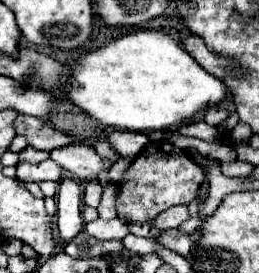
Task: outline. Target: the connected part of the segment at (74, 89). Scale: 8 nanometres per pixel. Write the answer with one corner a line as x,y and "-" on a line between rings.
133,31
125,37
119,37
95,51
83,53
73,69
67,99
77,105
81,111
95,117
99,123
109,127
119,127
125,131
153,131
153,129
177,129
179,123
189,121
201,115
207,107
219,105
225,97
225,85
221,79
209,75
195,59
163,31

